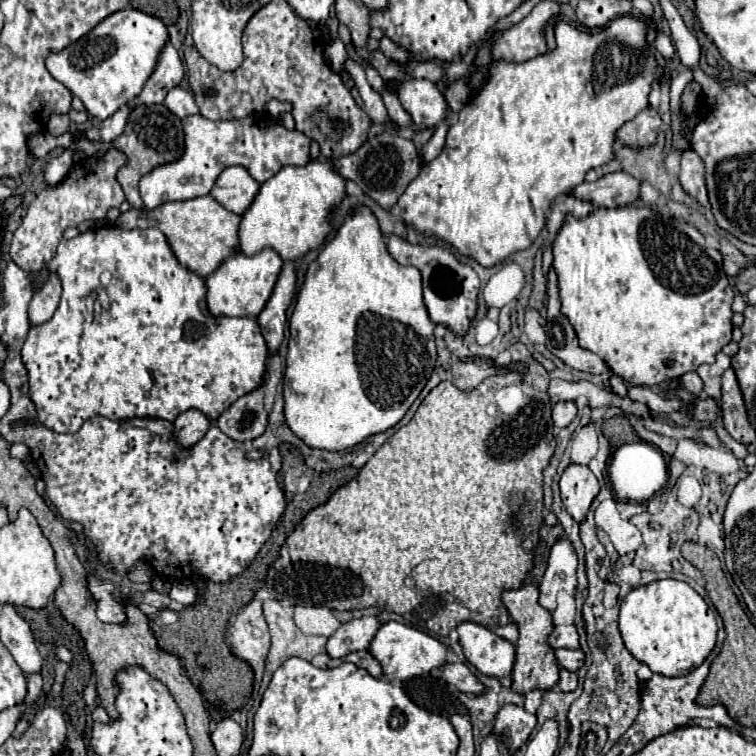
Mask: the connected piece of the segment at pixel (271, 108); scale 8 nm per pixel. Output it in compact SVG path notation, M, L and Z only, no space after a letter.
M271 100L269 104L267 104L267 114L269 116L273 116L273 118L277 118L279 114L283 114L283 112L291 112L291 102L281 102L281 100Z

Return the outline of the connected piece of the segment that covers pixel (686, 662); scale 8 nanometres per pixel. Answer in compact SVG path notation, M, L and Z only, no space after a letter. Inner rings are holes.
M673 578L633 588L621 602L619 630L627 650L661 676L685 676L701 666L717 638L717 622L709 604L687 582Z

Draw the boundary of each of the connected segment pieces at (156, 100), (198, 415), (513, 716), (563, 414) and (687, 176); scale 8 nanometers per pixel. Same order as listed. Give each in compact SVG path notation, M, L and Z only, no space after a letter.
M165 44L157 68L145 82L137 100L143 104L161 104L167 92L183 82L183 76L185 76L185 68L177 50L171 44Z
M187 410L181 416L177 416L175 420L175 436L181 442L181 446L193 446L197 444L197 440L201 440L205 436L205 432L209 430L211 422L209 418L201 412L201 410Z
M505 704L495 716L491 732L497 734L501 742L507 746L509 754L513 754L529 740L535 724L535 714L529 714L515 704Z
M557 402L553 406L553 424L557 428L565 428L569 422L573 422L573 418L577 416L577 406L569 404L569 402Z
M685 150L681 154L681 172L679 172L679 182L683 190L695 198L701 206L709 206L707 198L707 188L705 188L705 166L701 164L701 158L693 150Z

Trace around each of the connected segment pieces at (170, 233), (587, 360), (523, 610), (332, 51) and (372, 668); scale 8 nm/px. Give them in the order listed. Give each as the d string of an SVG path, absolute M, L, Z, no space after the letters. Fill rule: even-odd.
M211 196L191 198L191 200L179 200L179 202L165 202L153 210L127 210L117 218L117 226L123 230L135 230L135 228L157 228L165 234L169 248L173 250L175 258L181 266L191 268L197 276L205 278L225 256L231 256L239 250L239 228L241 216L225 210L221 204L217 204Z
M549 268L547 274L547 324L545 324L545 332L547 332L547 342L545 346L549 348L549 352L553 352L557 358L561 358L567 366L575 368L575 370L583 370L583 372L591 372L591 374L601 374L603 370L607 370L605 362L589 352L583 350L577 342L577 334L571 326L571 322L567 320L567 316L561 314L561 302L559 302L559 288L557 288L557 274L553 268Z
M525 584L519 590L507 590L501 596L513 624L519 628L519 640L515 642L515 664L513 664L513 690L517 694L527 694L531 690L553 690L559 682L559 666L553 656L553 648L545 644L549 632L553 630L551 612L537 602L537 584Z
M335 38L335 42L327 48L327 62L329 62L329 66L331 66L333 72L341 72L345 60L347 60L345 46L343 46L343 42L339 38Z
M357 650L357 652L347 654L345 658L329 660L327 668L335 668L335 666L339 666L339 664L343 664L343 662L351 662L351 664L355 664L355 666L367 670L367 674L371 674L373 678L381 678L381 674L383 674L383 672L381 672L381 666L377 664L377 660L375 660L367 650Z

